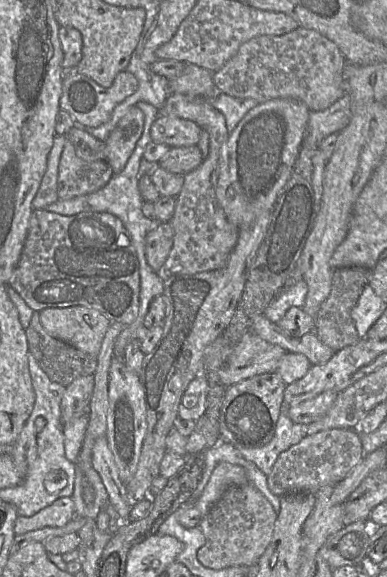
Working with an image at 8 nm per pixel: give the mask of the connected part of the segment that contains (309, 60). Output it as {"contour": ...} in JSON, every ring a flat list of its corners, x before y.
{"contour":[[298,27,279,36,261,35,243,43,237,53,225,65,213,73,217,92,238,99,255,99,258,104,266,101,287,98,301,101,311,112,327,109,347,93,344,70,347,60,338,46,315,30]]}

